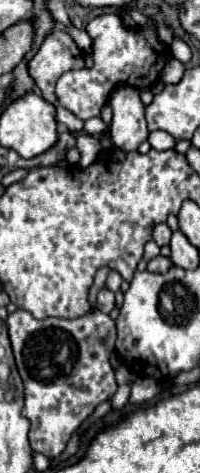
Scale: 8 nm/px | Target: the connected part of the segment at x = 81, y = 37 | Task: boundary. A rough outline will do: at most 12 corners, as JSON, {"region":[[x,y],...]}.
{"region":[[74,26],[66,28],[78,48],[86,54],[92,52],[92,40],[84,30]]}

